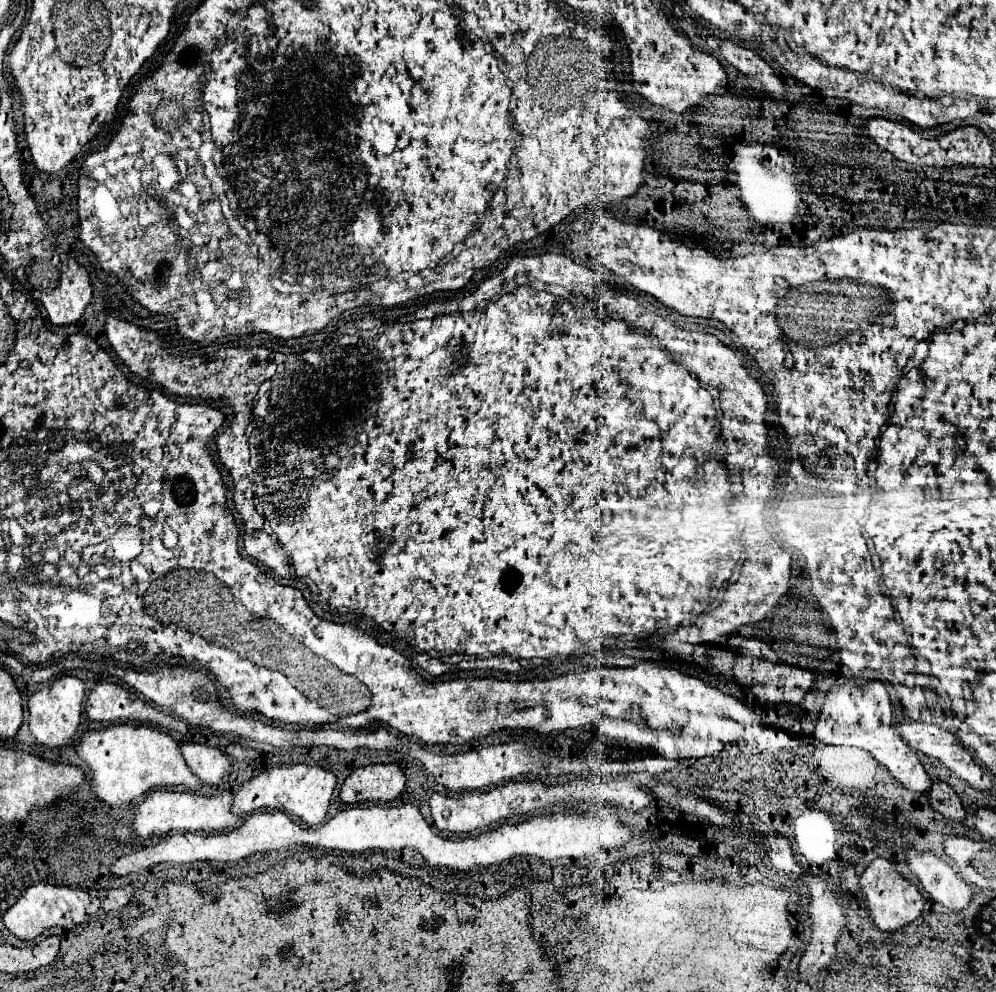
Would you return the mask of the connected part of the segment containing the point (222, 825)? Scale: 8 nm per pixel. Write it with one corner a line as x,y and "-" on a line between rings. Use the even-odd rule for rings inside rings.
223,789
219,795
195,795
193,791
153,791
145,797
145,801
139,805
133,833
137,837
149,839
149,837
163,837
171,831
225,831
235,827
235,823
241,819
239,815
231,813
233,805
233,793
231,789

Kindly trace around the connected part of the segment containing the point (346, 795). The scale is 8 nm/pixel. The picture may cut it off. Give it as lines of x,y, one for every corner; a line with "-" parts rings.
397,763
367,765
355,769
345,779
339,795
345,803
361,801
391,801
405,787
405,773

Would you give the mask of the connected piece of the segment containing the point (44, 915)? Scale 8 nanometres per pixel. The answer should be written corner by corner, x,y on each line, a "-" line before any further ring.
37,883
31,885
23,897
5,911
3,915
3,923
9,929
11,935
15,935
21,941
33,941
35,937
43,935
47,929
51,927
65,927
71,929
83,921
89,919
87,915
87,907
93,901
93,891
81,891
81,889
71,889
71,887
57,887
57,885
49,885
49,883

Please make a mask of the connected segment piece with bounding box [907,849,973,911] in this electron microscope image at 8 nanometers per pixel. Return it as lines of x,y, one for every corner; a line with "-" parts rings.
907,849
907,853
909,853
909,869
917,875
917,879
919,879
921,885
923,885
923,889
929,893
929,897
931,897
933,901
941,903
943,907
947,907
947,909
951,909
951,911
963,911
963,909
969,907
969,903
971,903
971,899
973,899
973,889
971,889
965,881
959,879
959,875
955,873
955,869
953,869
949,863
945,863
943,859
939,859
939,857
933,855
933,853
915,855
915,853
911,853
909,849

